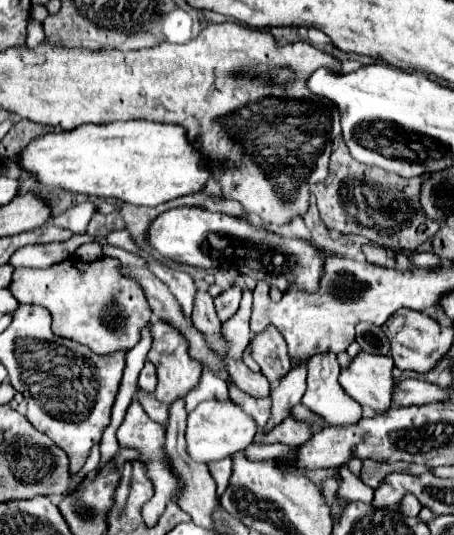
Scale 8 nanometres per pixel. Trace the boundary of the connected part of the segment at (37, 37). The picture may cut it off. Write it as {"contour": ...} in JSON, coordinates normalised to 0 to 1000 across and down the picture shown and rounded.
{"contour":[[[66,34],[66,60],[62,60],[57,86],[62,86],[62,90],[79,90],[79,86],[88,86],[97,75],[101,75],[101,67],[97,67],[93,45],[84,45],[75,34]]]}

